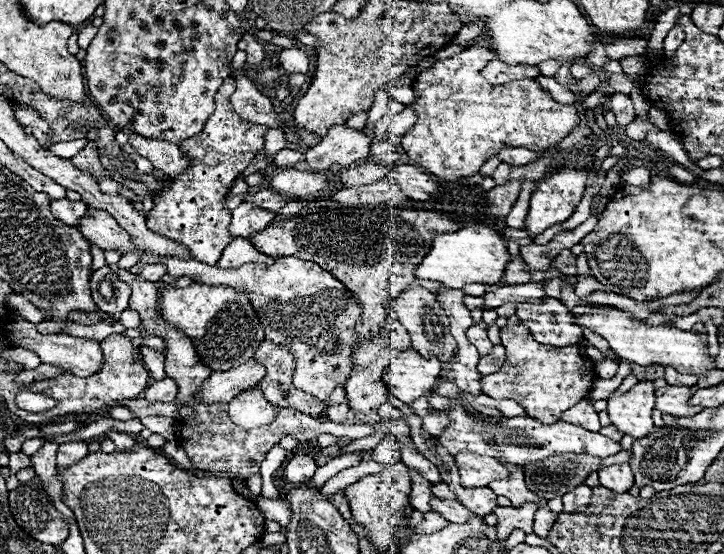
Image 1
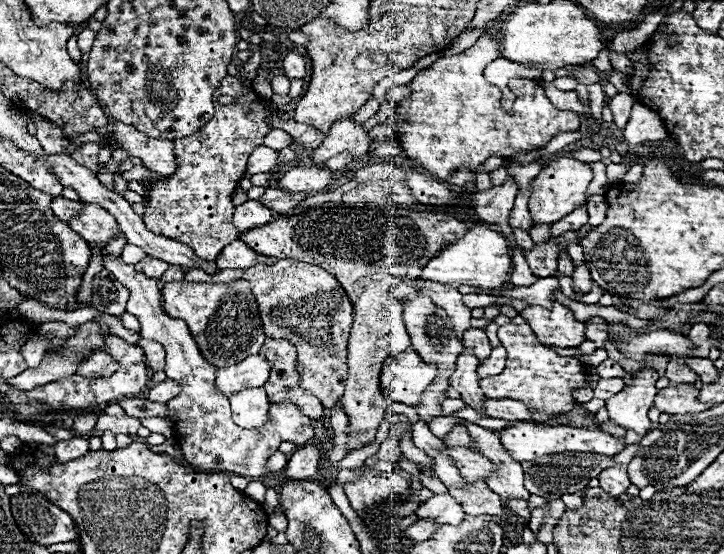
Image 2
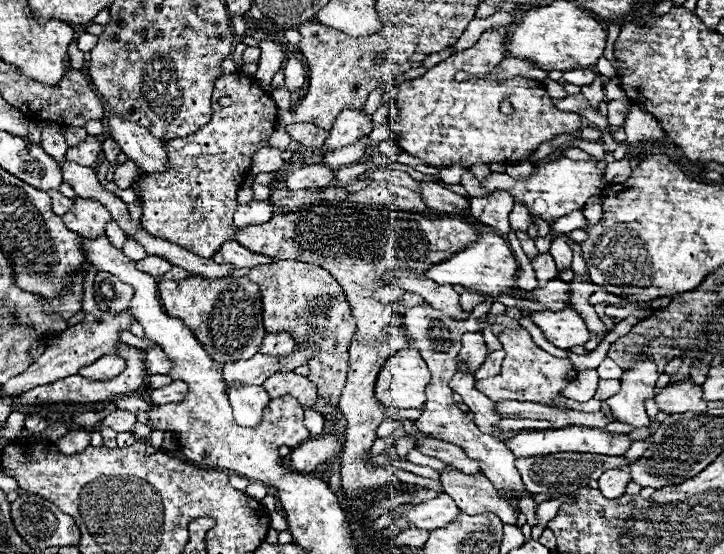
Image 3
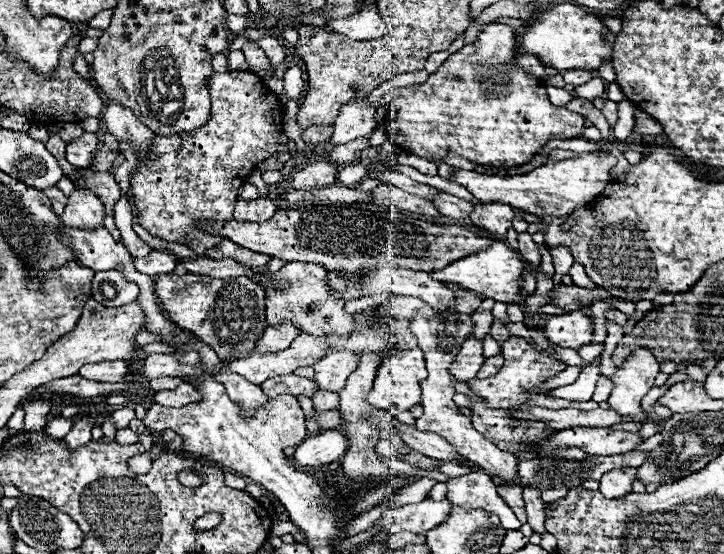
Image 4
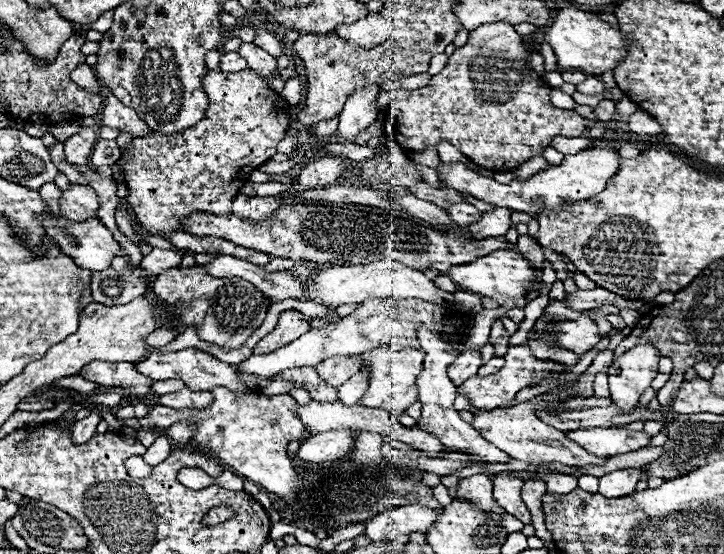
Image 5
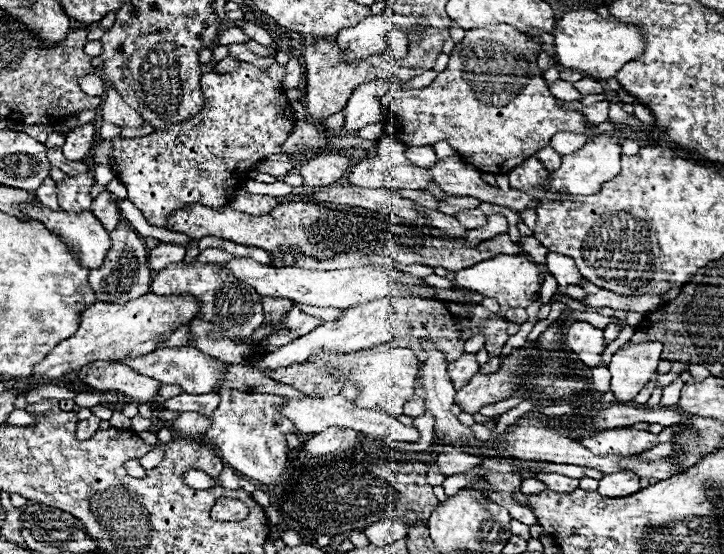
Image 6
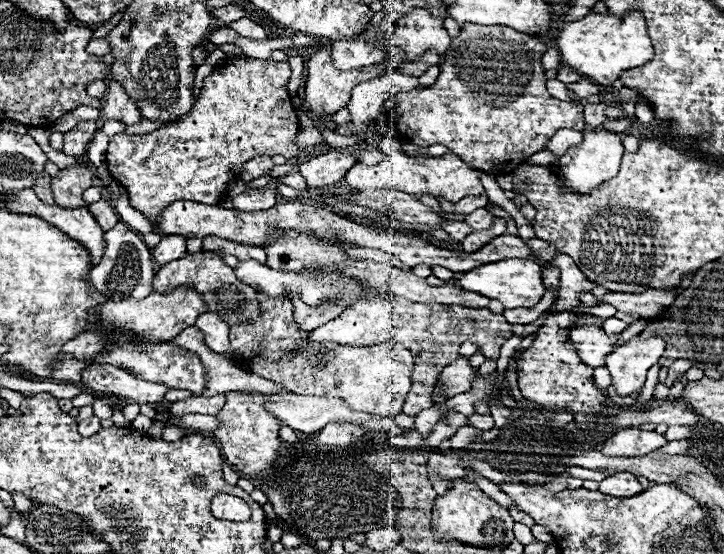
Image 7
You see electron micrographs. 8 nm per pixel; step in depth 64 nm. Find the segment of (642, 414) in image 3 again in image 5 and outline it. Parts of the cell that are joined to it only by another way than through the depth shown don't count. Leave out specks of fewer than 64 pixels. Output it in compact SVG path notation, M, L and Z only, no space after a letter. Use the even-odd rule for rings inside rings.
M652 344L634 346L616 358L608 368L612 402L624 412L636 408L640 394L658 374L658 360L660 350Z

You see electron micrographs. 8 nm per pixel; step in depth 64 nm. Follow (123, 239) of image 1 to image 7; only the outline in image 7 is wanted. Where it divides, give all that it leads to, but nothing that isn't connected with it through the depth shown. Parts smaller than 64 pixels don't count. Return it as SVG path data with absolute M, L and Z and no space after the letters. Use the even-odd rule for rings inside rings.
M70 166L60 170L58 176L50 180L54 190L54 202L62 208L80 208L86 206L82 200L82 192L94 184L94 176L88 168Z

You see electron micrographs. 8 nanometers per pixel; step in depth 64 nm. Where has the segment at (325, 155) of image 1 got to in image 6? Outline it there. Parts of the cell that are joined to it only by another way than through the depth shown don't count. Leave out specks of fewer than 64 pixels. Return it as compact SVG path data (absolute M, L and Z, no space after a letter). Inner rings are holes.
M388 76L388 78L380 78L380 80L372 80L368 84L360 84L352 96L350 102L344 108L346 114L346 122L344 128L346 130L360 130L368 124L374 124L380 120L380 100L384 94L388 94L390 90L398 90L398 88L406 88L406 82L400 80L398 76Z

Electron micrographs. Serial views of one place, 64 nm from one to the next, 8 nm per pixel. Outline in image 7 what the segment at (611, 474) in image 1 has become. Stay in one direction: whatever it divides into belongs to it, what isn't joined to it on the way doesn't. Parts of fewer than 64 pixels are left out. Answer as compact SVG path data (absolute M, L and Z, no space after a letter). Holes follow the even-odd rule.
M618 472L600 482L600 492L608 496L636 496L644 488L630 472Z

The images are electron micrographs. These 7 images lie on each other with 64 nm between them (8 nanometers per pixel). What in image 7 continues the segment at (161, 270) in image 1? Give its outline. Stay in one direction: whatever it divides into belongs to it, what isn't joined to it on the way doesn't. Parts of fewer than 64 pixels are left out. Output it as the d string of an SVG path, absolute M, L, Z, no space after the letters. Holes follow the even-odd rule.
M178 234L162 236L160 244L152 252L156 266L162 266L170 260L180 260L186 254L186 240L188 240L186 236L178 236Z

